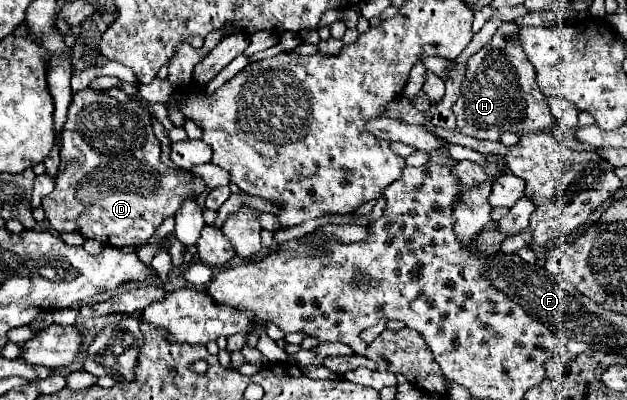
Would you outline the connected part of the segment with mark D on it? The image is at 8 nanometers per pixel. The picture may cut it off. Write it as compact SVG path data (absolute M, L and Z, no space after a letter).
M84 88L70 102L68 120L60 134L60 168L56 188L42 200L46 218L56 232L78 232L84 238L98 240L102 246L122 248L128 244L144 244L156 234L158 226L176 214L182 202L206 190L202 178L188 170L176 170L160 162L160 142L152 132L152 124L134 124L134 102L122 104L104 92Z

